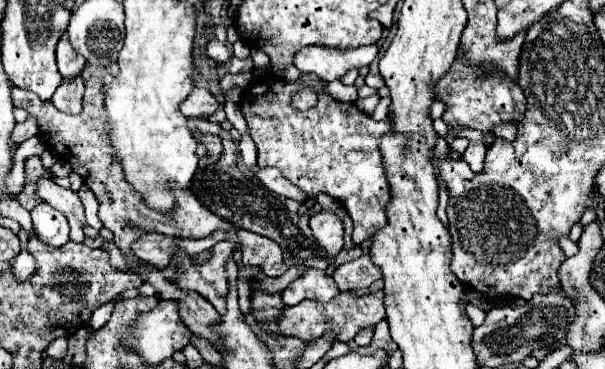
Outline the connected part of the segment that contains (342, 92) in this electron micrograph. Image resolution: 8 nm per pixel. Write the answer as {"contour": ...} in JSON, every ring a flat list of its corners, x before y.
{"contour":[[333,81,333,83,327,83,327,93,337,99,337,101,347,101,347,103,355,103,357,101,357,87,351,85,343,85,341,81]]}

